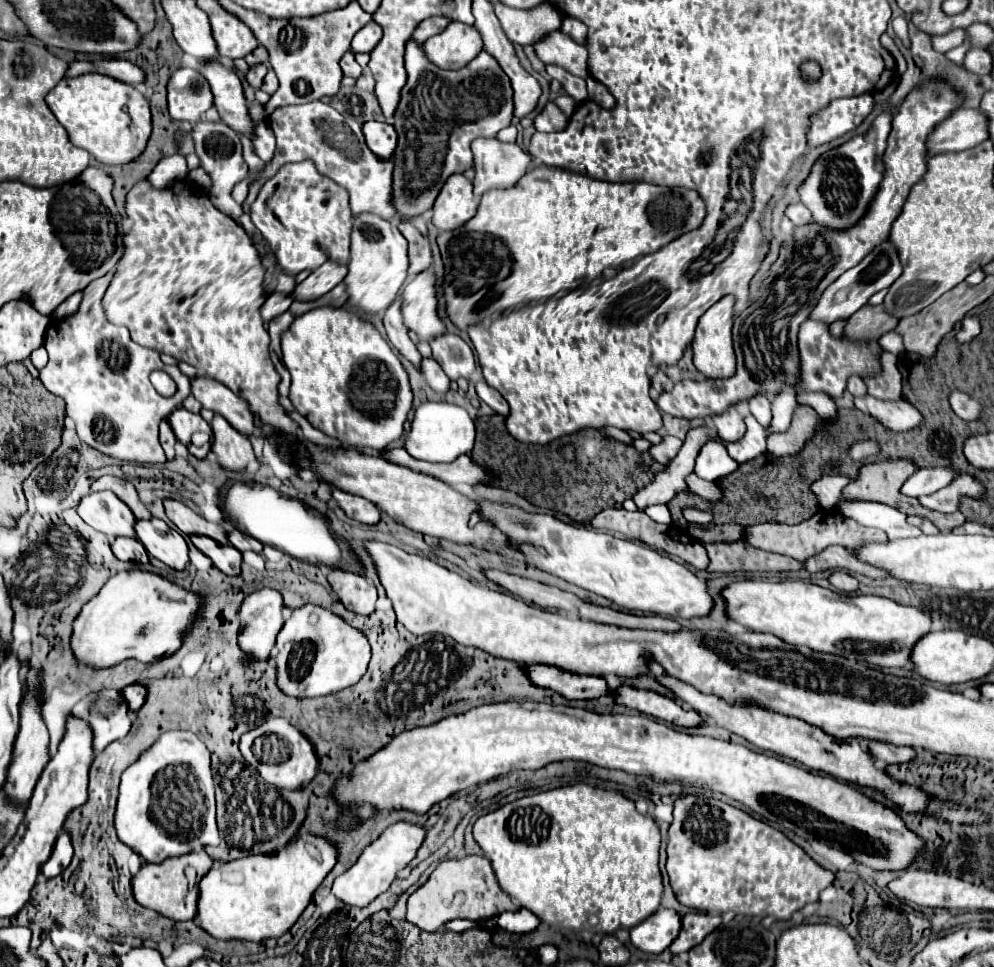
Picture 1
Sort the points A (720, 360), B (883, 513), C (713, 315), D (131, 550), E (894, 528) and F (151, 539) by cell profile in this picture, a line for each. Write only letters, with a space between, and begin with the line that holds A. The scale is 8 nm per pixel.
A C
B E
D
F

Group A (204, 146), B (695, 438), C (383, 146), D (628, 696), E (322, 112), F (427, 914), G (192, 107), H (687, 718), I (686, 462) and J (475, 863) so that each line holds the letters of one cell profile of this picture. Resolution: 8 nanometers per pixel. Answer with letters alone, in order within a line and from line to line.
A
B I
C
D H
E
F J
G

